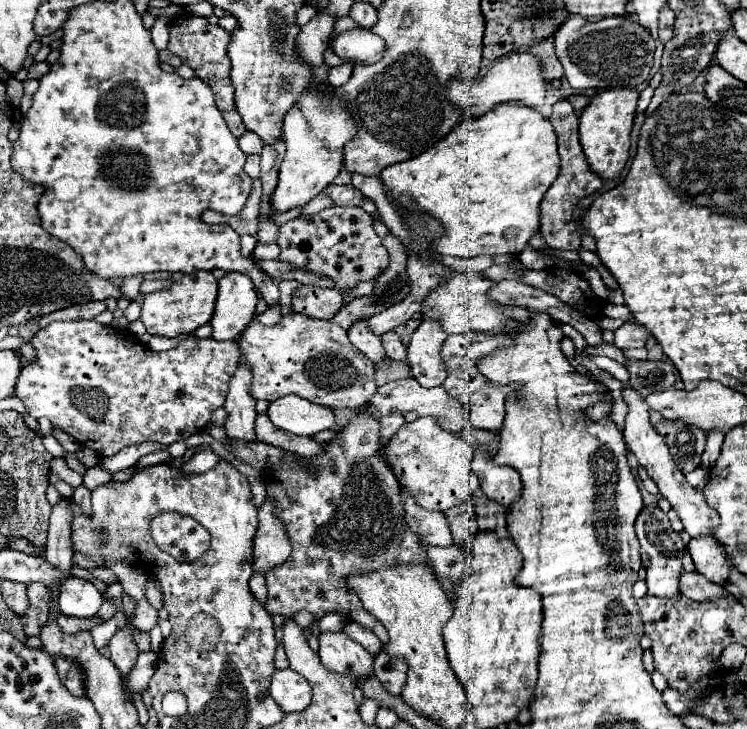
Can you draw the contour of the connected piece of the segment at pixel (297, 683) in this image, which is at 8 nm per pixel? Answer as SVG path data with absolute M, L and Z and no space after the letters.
M291 668L275 670L269 692L283 712L303 712L313 698L307 678Z

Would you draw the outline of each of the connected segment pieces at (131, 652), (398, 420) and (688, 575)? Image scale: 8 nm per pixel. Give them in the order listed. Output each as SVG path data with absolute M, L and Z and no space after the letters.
M127 624L125 628L117 630L113 640L109 642L109 654L111 654L109 658L117 666L117 670L121 672L123 678L127 678L127 674L135 666L135 660L137 660L137 654L139 654L139 650L133 642L131 630L135 630L135 628L131 624Z
M389 414L385 418L379 418L380 423L380 440L379 440L379 455L386 462L385 458L385 444L387 440L405 424L403 414Z
M683 570L681 580L679 580L679 590L683 596L697 600L697 602L713 600L725 592L723 586L709 582L705 576L701 576L697 572L685 572L685 570Z

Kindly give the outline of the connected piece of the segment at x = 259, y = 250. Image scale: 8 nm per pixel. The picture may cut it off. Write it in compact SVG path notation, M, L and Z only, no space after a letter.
M257 242L253 248L253 258L261 260L277 260L279 256L279 248L277 244L267 244L267 242Z

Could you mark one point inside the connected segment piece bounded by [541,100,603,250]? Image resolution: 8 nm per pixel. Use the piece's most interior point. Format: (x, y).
(558, 227)

